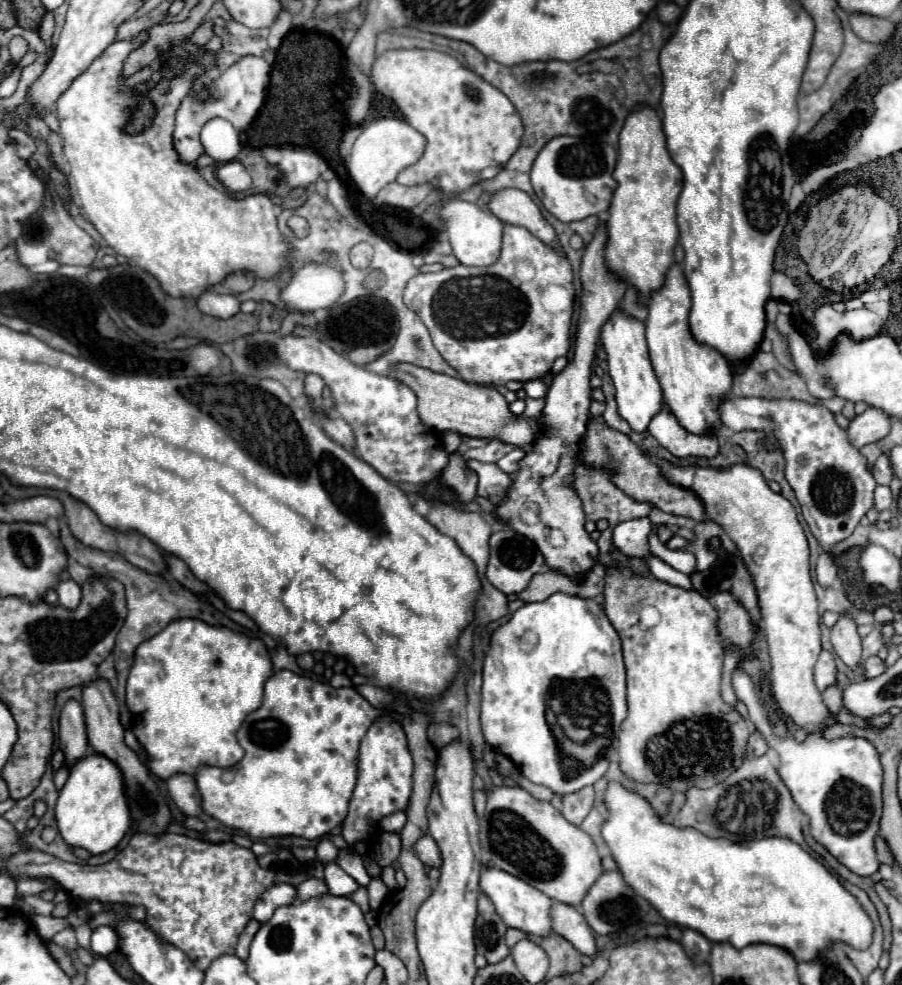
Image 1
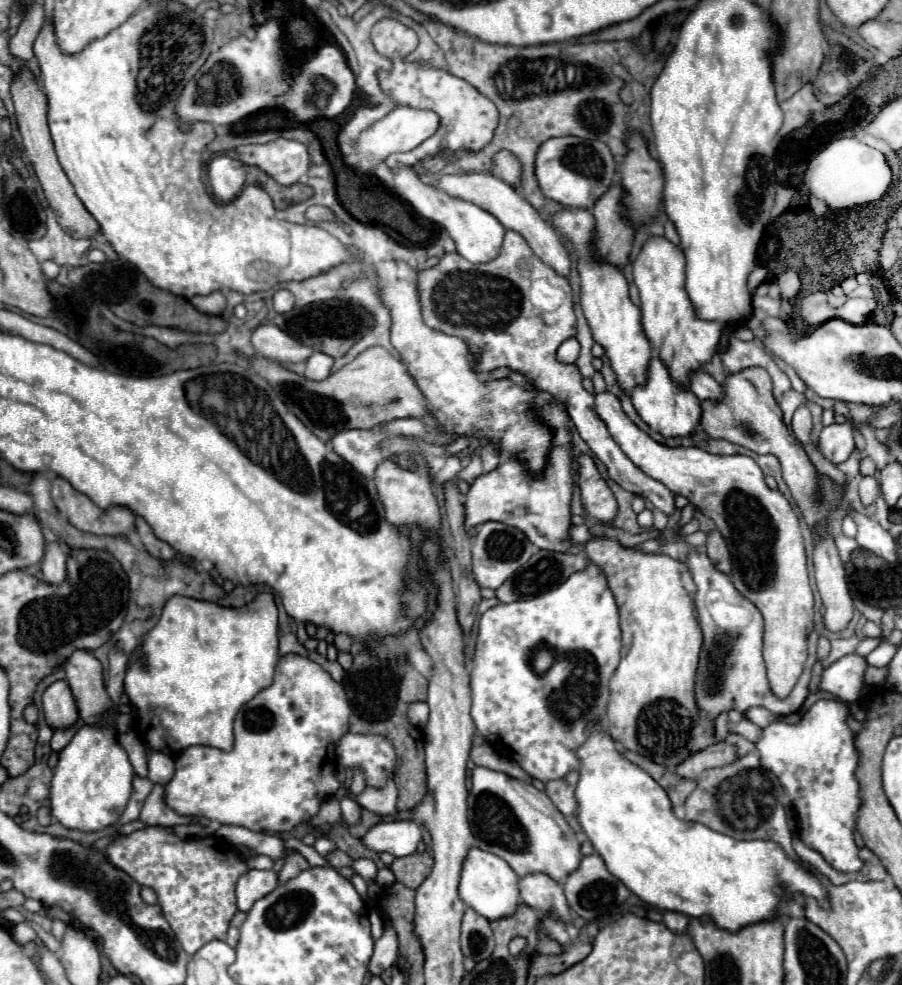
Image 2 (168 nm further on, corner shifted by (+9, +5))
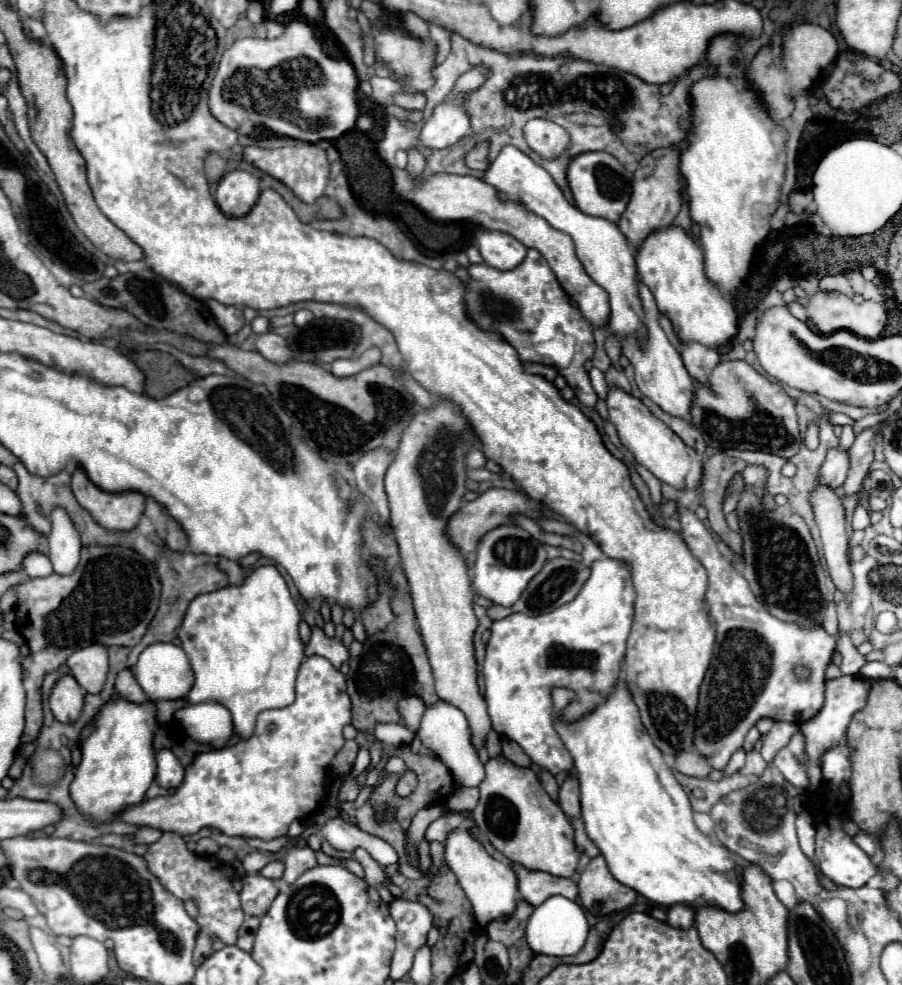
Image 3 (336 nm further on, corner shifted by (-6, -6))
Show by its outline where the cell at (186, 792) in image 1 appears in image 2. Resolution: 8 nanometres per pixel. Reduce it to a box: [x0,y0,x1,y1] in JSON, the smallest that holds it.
[146,746,174,786]

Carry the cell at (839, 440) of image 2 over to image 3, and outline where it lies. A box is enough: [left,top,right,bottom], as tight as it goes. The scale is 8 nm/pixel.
[819,447,849,489]

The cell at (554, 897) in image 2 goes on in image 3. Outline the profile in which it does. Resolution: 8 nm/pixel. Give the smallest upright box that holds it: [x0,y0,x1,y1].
[513,865,577,907]

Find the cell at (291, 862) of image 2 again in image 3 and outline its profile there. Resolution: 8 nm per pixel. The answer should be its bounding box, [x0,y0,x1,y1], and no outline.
[283,847,317,885]

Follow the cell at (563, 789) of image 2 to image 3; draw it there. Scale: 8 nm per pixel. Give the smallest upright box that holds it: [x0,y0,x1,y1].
[557,775,581,819]

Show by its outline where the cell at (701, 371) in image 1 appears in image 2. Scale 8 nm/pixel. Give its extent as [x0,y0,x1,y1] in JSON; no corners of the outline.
[632,236,722,386]

